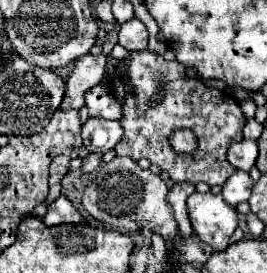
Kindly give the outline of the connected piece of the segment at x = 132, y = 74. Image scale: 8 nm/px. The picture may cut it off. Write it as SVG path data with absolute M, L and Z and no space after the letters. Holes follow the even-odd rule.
M131 53L127 61L121 63L121 69L113 75L117 93L123 101L123 119L125 129L123 141L115 147L117 155L127 155L139 161L147 157L153 165L159 165L175 183L191 181L193 185L205 181L209 185L223 185L233 173L233 165L227 161L227 145L231 141L243 139L241 129L245 125L245 115L239 109L239 103L223 91L209 89L199 79L189 79L185 67L179 61L165 61L161 55L149 53ZM123 75L131 79L133 95L125 93ZM177 129L191 129L197 137L197 149L191 153L175 153L169 145L169 137Z

